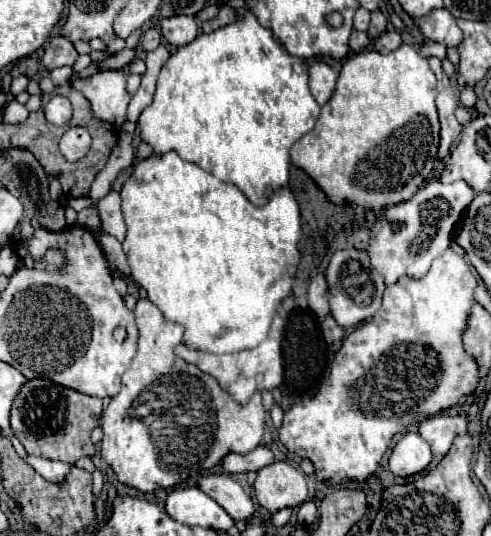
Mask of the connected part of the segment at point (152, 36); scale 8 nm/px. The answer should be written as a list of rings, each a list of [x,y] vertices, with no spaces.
[[[149,29],[141,35],[141,45],[143,49],[149,53],[149,51],[155,51],[159,45],[161,45],[161,33],[157,29]]]

